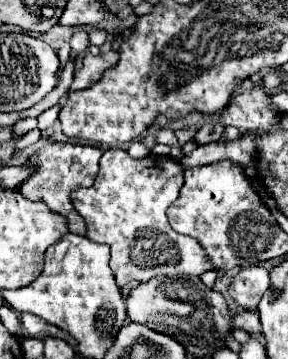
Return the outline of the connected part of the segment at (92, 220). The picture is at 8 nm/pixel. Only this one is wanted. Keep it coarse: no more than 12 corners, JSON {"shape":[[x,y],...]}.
{"shape":[[107,150],[71,192],[119,286],[159,266],[215,270],[165,210],[183,186],[169,156]]}

